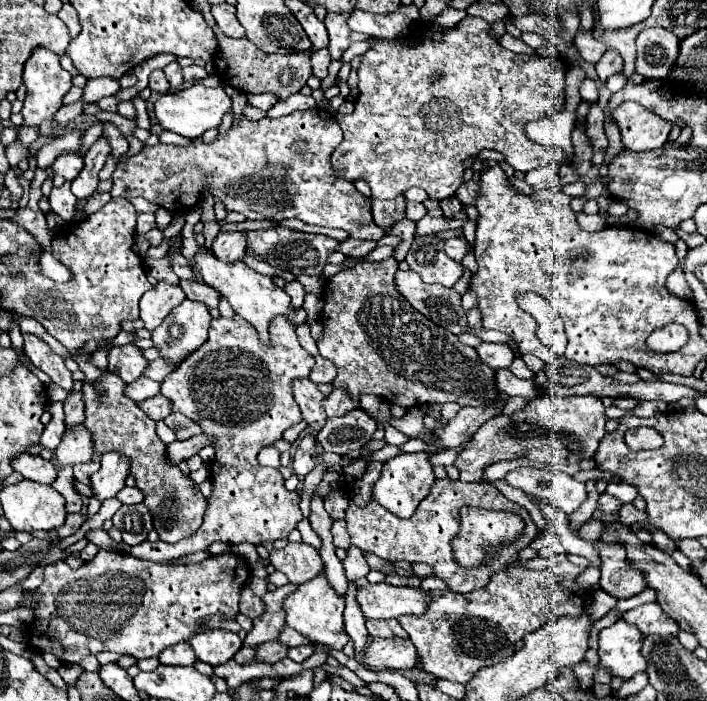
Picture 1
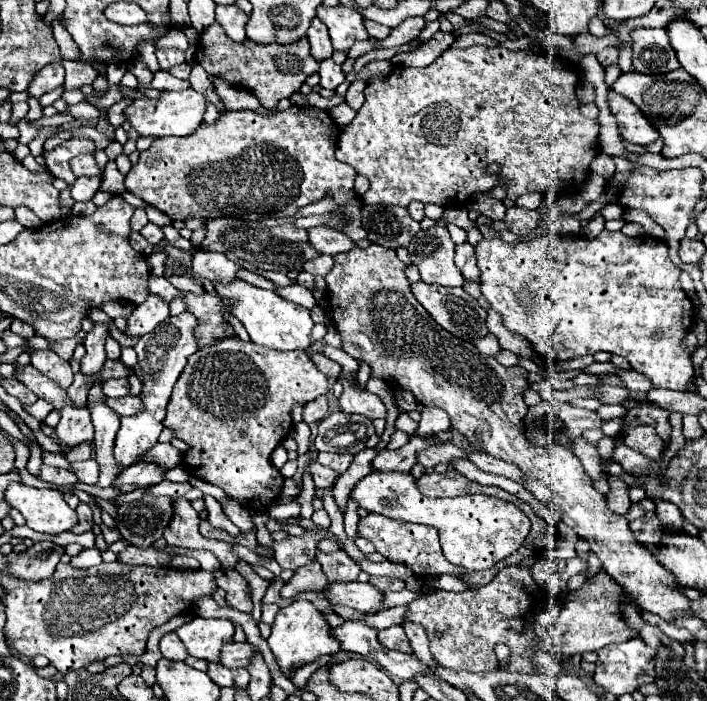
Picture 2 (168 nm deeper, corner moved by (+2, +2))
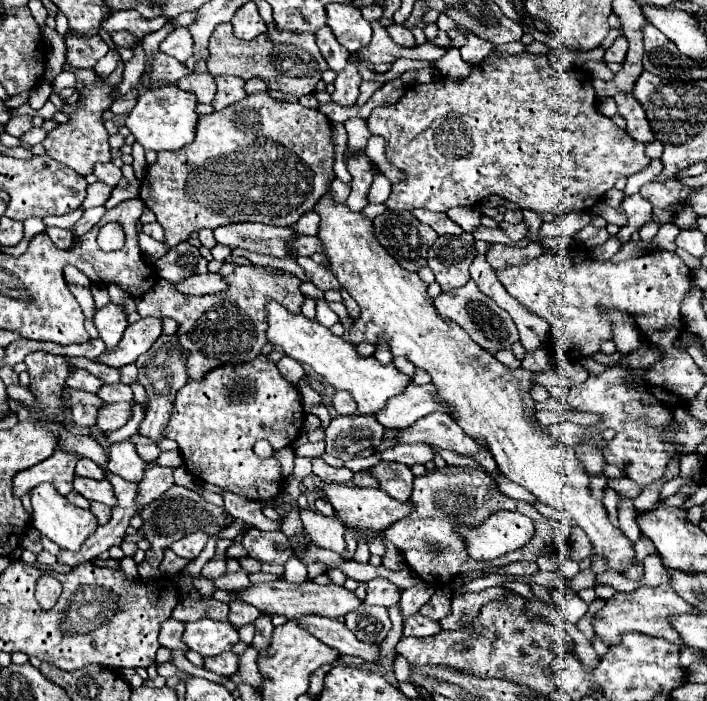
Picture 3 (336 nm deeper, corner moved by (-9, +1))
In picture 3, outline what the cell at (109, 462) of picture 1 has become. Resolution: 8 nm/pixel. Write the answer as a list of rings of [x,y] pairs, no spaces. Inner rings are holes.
[[[162,334],[156,344],[144,352],[144,356],[140,356],[136,360],[138,366],[138,380],[140,384],[146,388],[148,392],[148,410],[144,414],[144,420],[138,426],[138,434],[150,438],[152,442],[160,442],[164,438],[164,430],[170,422],[172,410],[174,410],[174,400],[176,400],[176,392],[186,384],[188,380],[188,368],[186,368],[186,356],[180,348],[178,336],[176,334]]]

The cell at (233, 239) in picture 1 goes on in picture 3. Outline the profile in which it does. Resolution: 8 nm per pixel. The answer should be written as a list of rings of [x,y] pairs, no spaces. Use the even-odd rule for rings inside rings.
[[[206,272],[206,274],[196,274],[196,276],[186,278],[184,284],[178,284],[176,288],[184,294],[196,294],[196,296],[200,296],[200,294],[218,294],[218,292],[228,290],[228,282],[220,272],[216,272],[216,274]]]

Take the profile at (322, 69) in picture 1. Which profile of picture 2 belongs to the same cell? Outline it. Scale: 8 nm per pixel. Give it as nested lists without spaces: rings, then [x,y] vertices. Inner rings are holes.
[[[333,59],[321,61],[319,77],[321,77],[321,87],[331,89],[331,91],[335,91],[337,85],[341,85],[345,81],[345,73],[343,73],[341,65],[337,65]]]

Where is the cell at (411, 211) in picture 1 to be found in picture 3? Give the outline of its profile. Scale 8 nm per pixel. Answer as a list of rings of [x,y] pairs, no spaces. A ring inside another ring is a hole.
[[[414,210],[414,216],[422,222],[422,224],[428,224],[428,226],[432,226],[440,236],[442,234],[452,234],[452,236],[458,236],[458,234],[462,234],[464,230],[456,224],[456,222],[452,222],[446,214],[442,214],[442,212],[428,212],[428,210]]]

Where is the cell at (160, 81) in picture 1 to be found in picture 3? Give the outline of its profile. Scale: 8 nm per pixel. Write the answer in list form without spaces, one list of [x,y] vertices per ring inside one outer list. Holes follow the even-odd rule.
[[[194,74],[194,76],[180,78],[176,82],[176,86],[180,90],[194,92],[198,96],[198,102],[212,102],[214,94],[216,94],[216,84],[214,84],[210,74]]]

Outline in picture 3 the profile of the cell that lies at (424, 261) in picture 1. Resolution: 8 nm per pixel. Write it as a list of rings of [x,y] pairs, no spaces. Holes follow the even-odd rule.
[[[472,234],[438,236],[428,248],[428,266],[432,268],[442,292],[464,286],[470,280],[470,262],[476,256]]]

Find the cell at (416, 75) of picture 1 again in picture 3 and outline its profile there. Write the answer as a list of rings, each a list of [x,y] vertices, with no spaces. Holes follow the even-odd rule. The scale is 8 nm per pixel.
[[[492,52],[488,54],[480,64],[472,64],[470,74],[456,82],[450,78],[440,78],[428,84],[416,84],[406,88],[404,96],[390,106],[378,106],[372,110],[370,118],[368,118],[368,130],[370,134],[378,134],[386,140],[386,160],[396,166],[400,172],[406,174],[406,180],[392,184],[392,192],[388,196],[388,200],[384,202],[386,208],[390,210],[414,210],[414,208],[426,208],[426,210],[434,210],[434,212],[446,212],[452,206],[476,206],[478,202],[482,202],[484,198],[496,194],[508,202],[518,204],[520,208],[530,208],[536,212],[552,212],[556,216],[564,216],[572,210],[580,212],[580,210],[590,210],[612,186],[620,176],[632,176],[636,172],[640,172],[644,166],[650,164],[650,158],[644,154],[644,144],[632,140],[624,130],[620,130],[608,116],[598,114],[596,110],[596,92],[592,88],[592,80],[584,70],[572,68],[570,72],[558,72],[548,56],[544,54],[530,54],[530,52],[522,52],[522,54],[500,54],[500,52]]]

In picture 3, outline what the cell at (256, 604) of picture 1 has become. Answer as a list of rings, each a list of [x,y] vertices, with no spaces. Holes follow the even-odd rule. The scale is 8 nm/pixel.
[[[234,598],[230,602],[230,622],[234,628],[240,628],[244,624],[250,624],[256,620],[256,616],[260,616],[260,610],[254,608],[252,604],[240,600],[240,598]]]

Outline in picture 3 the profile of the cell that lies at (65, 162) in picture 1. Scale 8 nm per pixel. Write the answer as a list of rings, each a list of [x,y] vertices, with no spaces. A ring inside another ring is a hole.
[[[106,162],[106,164],[96,164],[94,166],[94,174],[98,180],[106,182],[108,186],[116,186],[118,180],[122,178],[122,172],[118,166],[114,166],[112,162]]]

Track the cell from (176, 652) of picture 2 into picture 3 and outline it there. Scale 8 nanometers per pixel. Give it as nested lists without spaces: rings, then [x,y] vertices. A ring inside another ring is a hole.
[[[166,620],[160,628],[160,644],[170,648],[170,650],[180,650],[180,652],[188,652],[190,648],[184,646],[182,642],[182,632],[184,632],[184,624],[176,622],[176,620]]]

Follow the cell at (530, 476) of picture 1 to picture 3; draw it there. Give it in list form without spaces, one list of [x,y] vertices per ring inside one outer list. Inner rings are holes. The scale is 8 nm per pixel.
[[[432,412],[424,418],[420,418],[414,426],[400,430],[400,440],[406,444],[436,444],[446,450],[454,450],[458,454],[470,454],[476,456],[480,452],[480,446],[476,440],[472,440],[452,416],[444,412]]]

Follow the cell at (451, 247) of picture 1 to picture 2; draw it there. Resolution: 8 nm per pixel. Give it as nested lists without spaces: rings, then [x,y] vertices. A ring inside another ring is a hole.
[[[463,243],[463,245],[457,245],[455,249],[455,265],[459,267],[459,271],[463,273],[465,279],[469,281],[475,281],[479,283],[479,267],[475,263],[475,249],[473,245],[469,243]]]

